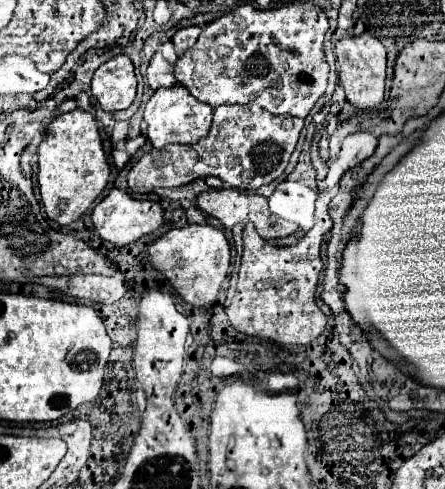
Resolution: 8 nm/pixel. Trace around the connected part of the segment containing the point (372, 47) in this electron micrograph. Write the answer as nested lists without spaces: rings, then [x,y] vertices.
[[[372,34],[346,36],[336,42],[336,64],[340,84],[346,92],[346,100],[356,108],[378,108],[384,102],[386,92],[386,48]]]

